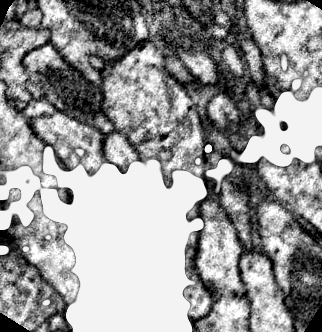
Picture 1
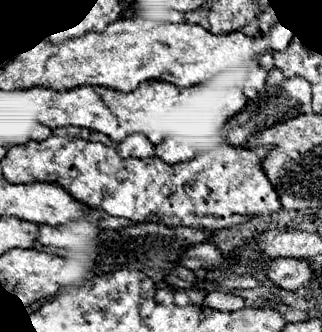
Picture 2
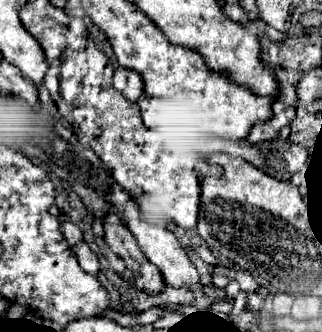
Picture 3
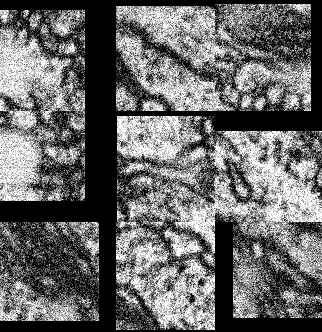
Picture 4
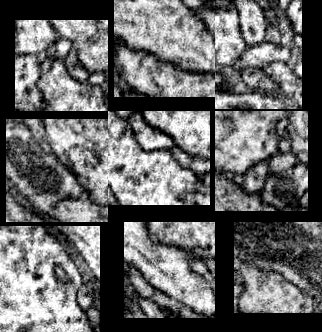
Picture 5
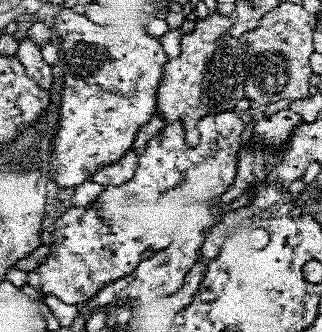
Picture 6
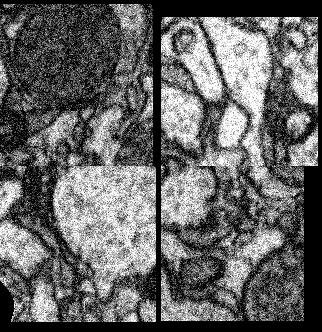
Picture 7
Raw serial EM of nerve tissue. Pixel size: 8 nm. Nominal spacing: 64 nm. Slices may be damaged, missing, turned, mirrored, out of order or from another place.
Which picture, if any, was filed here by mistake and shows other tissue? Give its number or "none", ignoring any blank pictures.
7

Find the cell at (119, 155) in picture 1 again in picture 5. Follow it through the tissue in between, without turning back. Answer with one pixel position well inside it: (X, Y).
(149, 139)

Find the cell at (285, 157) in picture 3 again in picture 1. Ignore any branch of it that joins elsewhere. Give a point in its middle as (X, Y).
(68, 90)

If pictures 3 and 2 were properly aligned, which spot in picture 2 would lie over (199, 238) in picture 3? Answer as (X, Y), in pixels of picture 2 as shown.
(289, 210)

